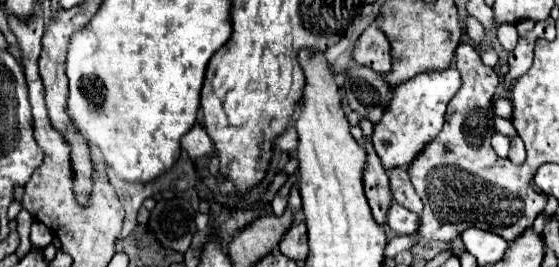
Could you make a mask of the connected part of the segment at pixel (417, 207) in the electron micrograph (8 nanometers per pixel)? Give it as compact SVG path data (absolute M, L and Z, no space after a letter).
M396 168L396 172L390 172L388 176L390 176L390 192L392 192L392 198L398 204L402 204L404 208L408 208L410 212L420 214L422 212L422 200L420 200L420 196L414 190L408 172Z

